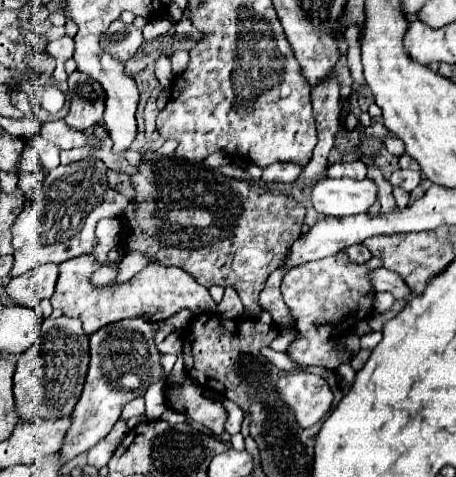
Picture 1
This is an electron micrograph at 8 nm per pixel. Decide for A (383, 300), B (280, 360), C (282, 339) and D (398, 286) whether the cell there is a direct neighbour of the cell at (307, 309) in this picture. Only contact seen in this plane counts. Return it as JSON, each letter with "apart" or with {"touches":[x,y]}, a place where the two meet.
{"A":{"touches":[373,301]},"B":{"touches":[292,359]},"C":{"touches":[294,340]},"D":{"touches":[371,279]}}

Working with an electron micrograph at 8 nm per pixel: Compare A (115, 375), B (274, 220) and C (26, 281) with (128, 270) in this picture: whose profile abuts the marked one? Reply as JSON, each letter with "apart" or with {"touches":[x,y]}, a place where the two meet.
{"A":"apart","B":{"touches":[142,252]},"C":"apart"}

